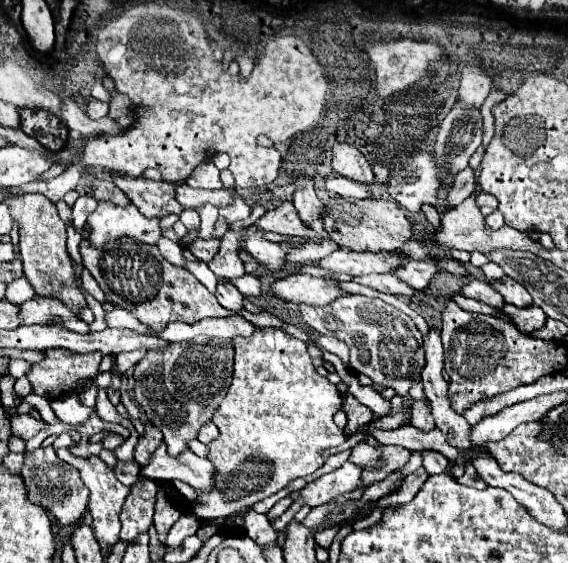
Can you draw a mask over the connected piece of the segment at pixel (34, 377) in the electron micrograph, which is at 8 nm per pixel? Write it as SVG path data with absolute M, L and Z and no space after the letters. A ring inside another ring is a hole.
M64 349L46 351L46 359L32 365L26 377L30 379L34 393L56 399L62 393L72 393L74 383L94 379L98 375L100 361L102 355L96 353L78 355Z

